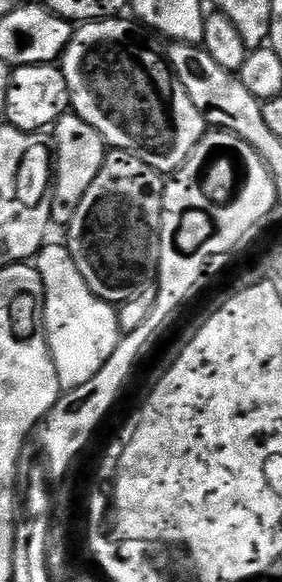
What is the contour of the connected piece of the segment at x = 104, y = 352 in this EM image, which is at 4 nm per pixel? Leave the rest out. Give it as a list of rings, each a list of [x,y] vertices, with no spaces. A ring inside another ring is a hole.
[[[43,244],[36,258],[36,268],[46,296],[42,302],[42,328],[46,331],[46,342],[58,381],[63,390],[75,389],[88,383],[88,379],[108,363],[112,351],[116,351],[120,340],[118,309],[96,296],[88,283],[84,283],[84,275],[76,271],[76,263],[70,258],[65,244],[50,244]]]

